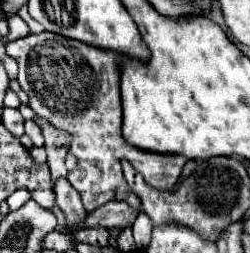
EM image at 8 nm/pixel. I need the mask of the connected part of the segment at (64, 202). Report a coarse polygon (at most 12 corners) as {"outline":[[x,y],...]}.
{"outline":[[65,177],[55,181],[57,205],[66,227],[78,227],[86,211],[75,187]]}

